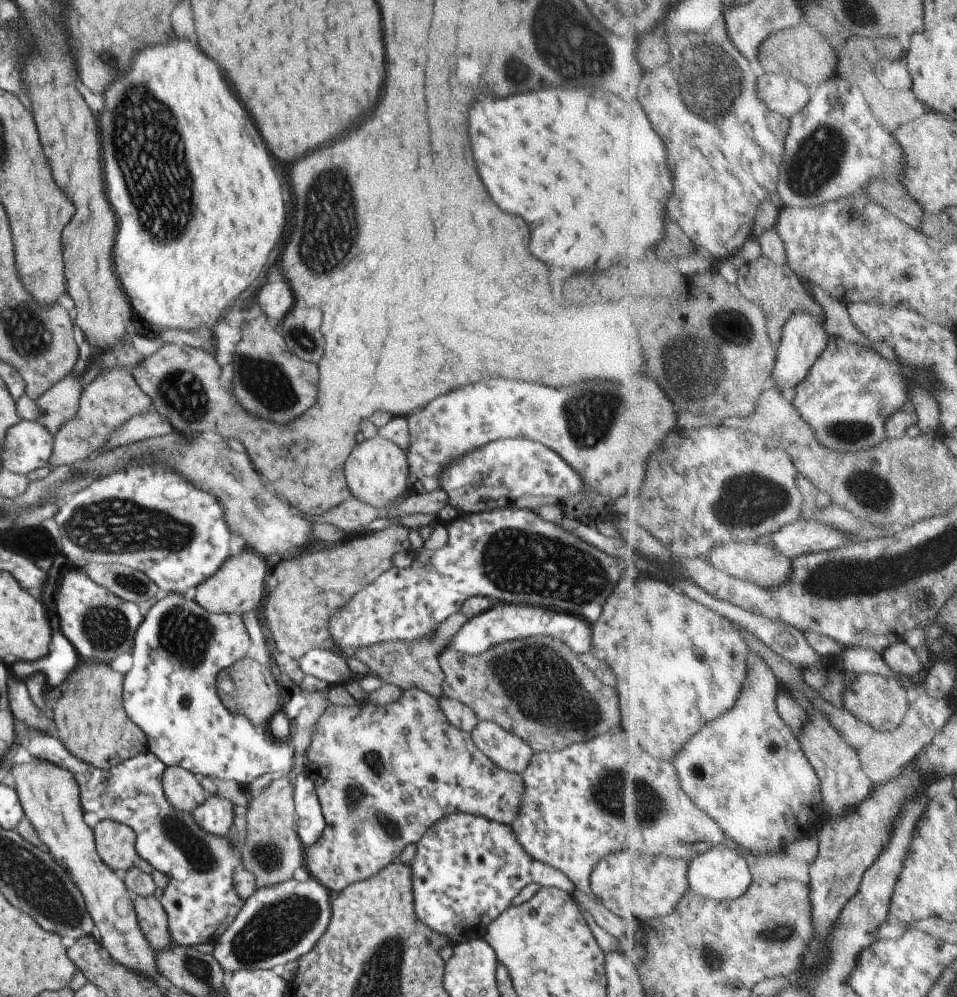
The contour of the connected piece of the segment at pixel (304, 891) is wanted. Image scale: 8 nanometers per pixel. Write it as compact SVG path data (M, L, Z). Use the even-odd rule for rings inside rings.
M291 877L274 885L257 887L253 894L244 900L234 921L213 942L214 949L211 955L220 964L223 973L232 973L241 969L271 969L273 966L283 966L305 954L325 932L330 917L330 901L329 890L311 877L304 882Z

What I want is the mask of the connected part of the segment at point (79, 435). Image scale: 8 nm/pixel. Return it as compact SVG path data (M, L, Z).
M111 369L97 375L89 384L82 388L75 416L54 434L48 466L70 465L72 462L88 457L94 451L103 447L108 438L112 436L112 433L119 429L121 425L126 423L132 416L145 413L151 404L151 399L140 389L140 386L137 386L129 371Z

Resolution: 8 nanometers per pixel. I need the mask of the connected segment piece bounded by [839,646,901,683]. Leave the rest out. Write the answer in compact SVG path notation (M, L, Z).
M862 646L845 647L839 656L843 666L845 666L845 670L853 670L857 674L883 674L883 676L895 678L901 683L899 675L883 663L881 656L873 649L865 649Z

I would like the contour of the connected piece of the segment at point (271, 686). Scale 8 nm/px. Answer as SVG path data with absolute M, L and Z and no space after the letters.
M247 657L221 670L216 678L216 693L223 706L234 715L244 716L257 728L263 728L263 724L280 708L279 695L283 691L277 686L267 667Z

